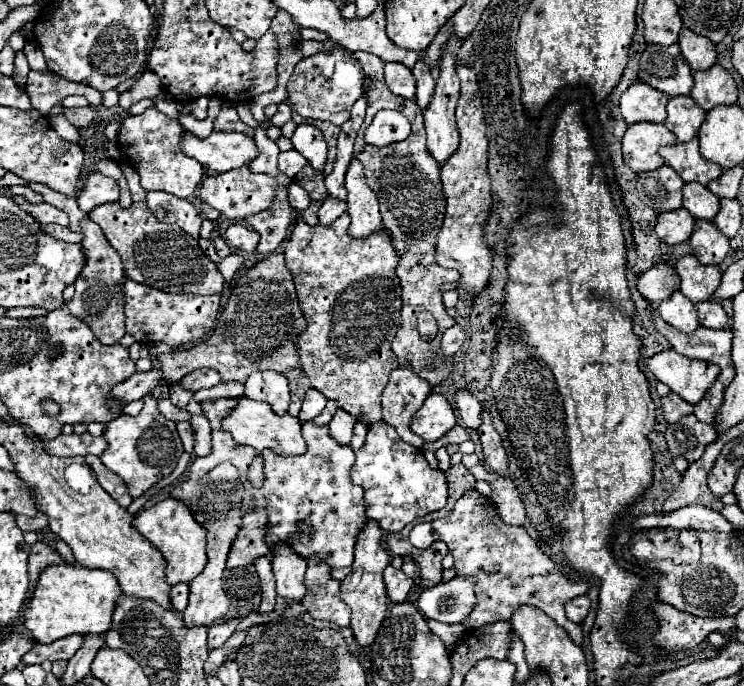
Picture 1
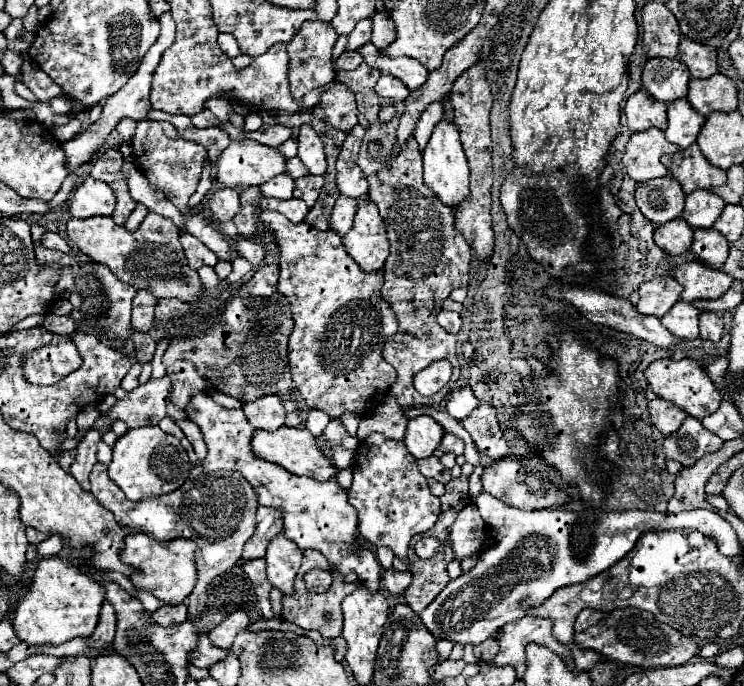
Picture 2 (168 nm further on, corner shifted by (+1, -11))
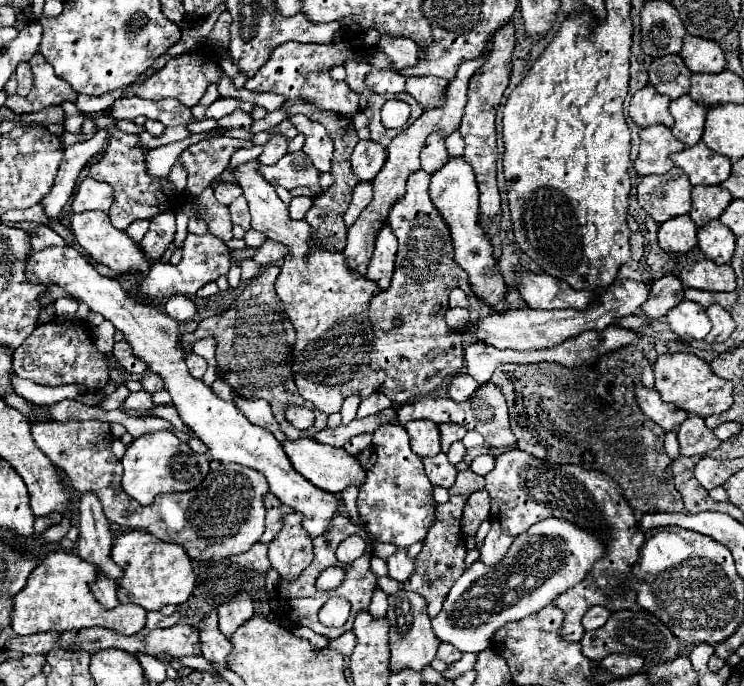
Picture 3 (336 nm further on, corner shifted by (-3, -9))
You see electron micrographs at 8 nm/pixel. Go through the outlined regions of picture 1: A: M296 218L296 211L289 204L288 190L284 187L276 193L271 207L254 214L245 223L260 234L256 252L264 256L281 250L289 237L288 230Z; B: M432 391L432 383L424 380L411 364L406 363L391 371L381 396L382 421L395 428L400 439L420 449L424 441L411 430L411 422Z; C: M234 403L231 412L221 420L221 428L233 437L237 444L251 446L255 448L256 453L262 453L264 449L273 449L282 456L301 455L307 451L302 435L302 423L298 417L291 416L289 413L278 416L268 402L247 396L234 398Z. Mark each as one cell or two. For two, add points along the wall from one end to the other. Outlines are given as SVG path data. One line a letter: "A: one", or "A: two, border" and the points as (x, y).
A: one
B: one
C: one

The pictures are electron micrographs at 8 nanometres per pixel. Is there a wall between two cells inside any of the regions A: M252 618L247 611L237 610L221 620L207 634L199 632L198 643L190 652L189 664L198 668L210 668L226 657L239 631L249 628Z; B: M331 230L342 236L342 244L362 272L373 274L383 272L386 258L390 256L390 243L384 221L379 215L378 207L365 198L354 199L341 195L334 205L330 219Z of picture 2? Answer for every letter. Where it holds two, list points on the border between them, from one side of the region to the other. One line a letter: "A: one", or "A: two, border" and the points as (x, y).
A: two, border (207, 634), (207, 637), (214, 645), (229, 650)
B: two, border (358, 200), (352, 225), (343, 236)

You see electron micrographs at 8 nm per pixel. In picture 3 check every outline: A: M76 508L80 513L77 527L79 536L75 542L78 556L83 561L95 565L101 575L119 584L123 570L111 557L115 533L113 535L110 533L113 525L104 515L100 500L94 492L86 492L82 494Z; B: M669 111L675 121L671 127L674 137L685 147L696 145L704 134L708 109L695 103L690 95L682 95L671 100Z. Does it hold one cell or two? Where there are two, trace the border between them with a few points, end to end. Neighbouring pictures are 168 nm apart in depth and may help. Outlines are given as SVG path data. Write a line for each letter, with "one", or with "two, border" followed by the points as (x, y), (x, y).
A: one
B: one

